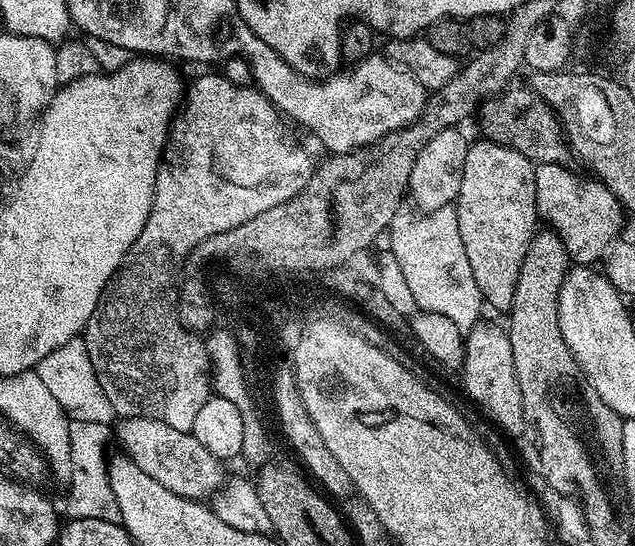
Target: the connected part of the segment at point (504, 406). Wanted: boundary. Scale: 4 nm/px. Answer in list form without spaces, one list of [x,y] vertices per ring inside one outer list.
[[[487,319],[479,320],[465,334],[465,353],[460,368],[466,393],[503,429],[512,436],[524,434],[524,407],[520,399],[520,383],[516,383],[516,367],[512,363],[512,343],[509,332]]]

